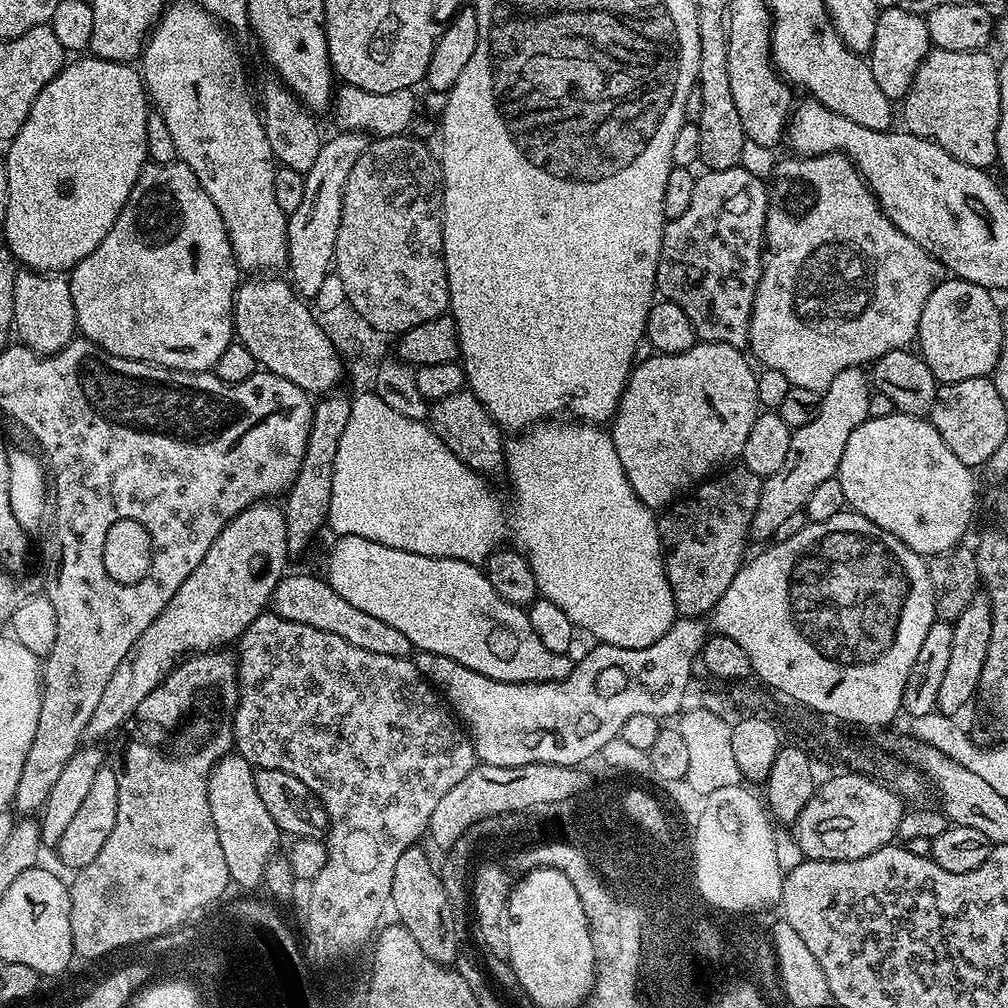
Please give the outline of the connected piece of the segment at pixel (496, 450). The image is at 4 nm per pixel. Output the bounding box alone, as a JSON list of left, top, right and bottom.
[426,390,506,474]

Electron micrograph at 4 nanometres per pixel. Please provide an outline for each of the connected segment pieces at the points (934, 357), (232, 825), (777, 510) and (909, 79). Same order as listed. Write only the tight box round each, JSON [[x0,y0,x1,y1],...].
[[918,278,1002,384],[207,752,282,888],[750,367,872,541],[866,8,931,101]]

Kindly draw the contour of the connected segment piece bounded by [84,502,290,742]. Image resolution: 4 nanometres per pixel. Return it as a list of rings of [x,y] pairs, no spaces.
[[[276,502],[252,504],[242,510],[214,538],[214,546],[206,550],[206,558],[194,566],[190,578],[178,586],[178,590],[170,598],[170,602],[146,626],[144,633],[130,646],[126,658],[118,662],[118,670],[110,674],[110,682],[106,682],[106,690],[102,690],[102,698],[98,702],[98,710],[90,714],[90,722],[84,731],[84,740],[100,742],[107,732],[112,732],[124,719],[135,717],[138,706],[146,694],[150,694],[161,684],[176,667],[181,658],[198,652],[211,652],[223,649],[228,643],[239,641],[242,633],[269,607],[272,595],[279,582],[286,575],[284,567],[288,564],[288,522],[284,518],[283,507]]]

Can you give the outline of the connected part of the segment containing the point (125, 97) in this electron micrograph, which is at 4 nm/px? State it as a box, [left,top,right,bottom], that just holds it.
[2,54,146,274]

